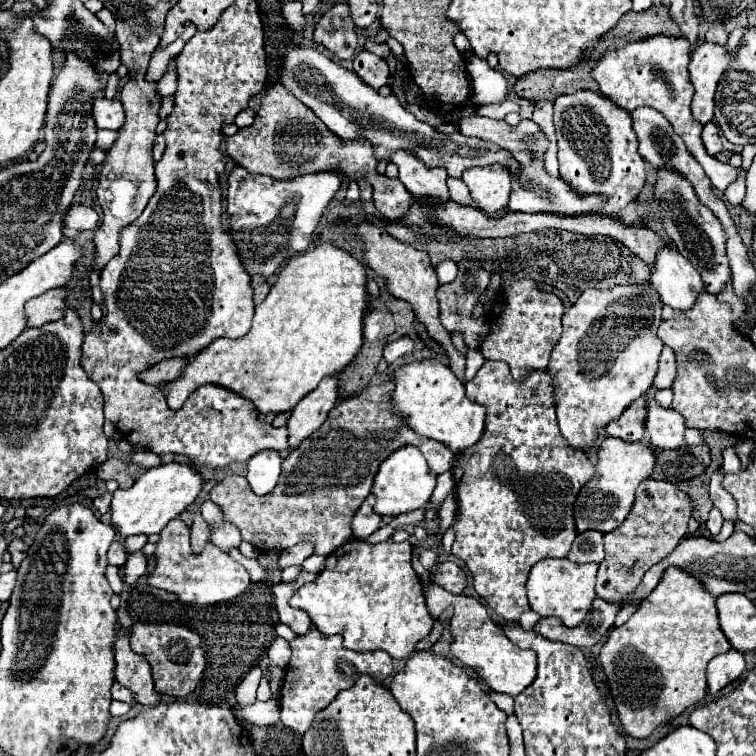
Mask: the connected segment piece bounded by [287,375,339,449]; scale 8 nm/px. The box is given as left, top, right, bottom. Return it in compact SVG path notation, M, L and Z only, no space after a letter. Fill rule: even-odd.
M329 375L319 383L315 391L311 391L297 403L287 421L291 449L297 447L305 437L309 437L323 425L327 413L335 407L337 399L339 399L339 375Z

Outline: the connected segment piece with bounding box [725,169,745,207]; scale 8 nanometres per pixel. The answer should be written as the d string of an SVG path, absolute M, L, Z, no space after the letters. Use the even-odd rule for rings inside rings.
M739 169L739 173L741 173L741 177L739 177L733 185L729 185L729 189L725 191L727 203L731 203L731 205L735 205L735 207L741 207L741 205L743 205L743 199L745 199L745 181L743 181L745 171Z

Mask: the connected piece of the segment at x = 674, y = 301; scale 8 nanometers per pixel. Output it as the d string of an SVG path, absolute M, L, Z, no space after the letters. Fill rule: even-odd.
M671 247L661 249L651 275L651 285L657 289L665 305L679 311L689 311L697 297L707 291L695 267Z

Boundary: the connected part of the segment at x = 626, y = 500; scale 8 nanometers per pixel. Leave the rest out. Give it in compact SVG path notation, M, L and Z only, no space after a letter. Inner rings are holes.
M605 437L597 445L597 459L599 461L593 479L581 487L581 493L577 495L573 505L573 519L577 533L589 529L609 533L615 527L619 527L625 521L627 513L631 511L637 485L649 477L655 465L655 453L649 451L643 443L627 443L627 441L617 441L613 437Z

